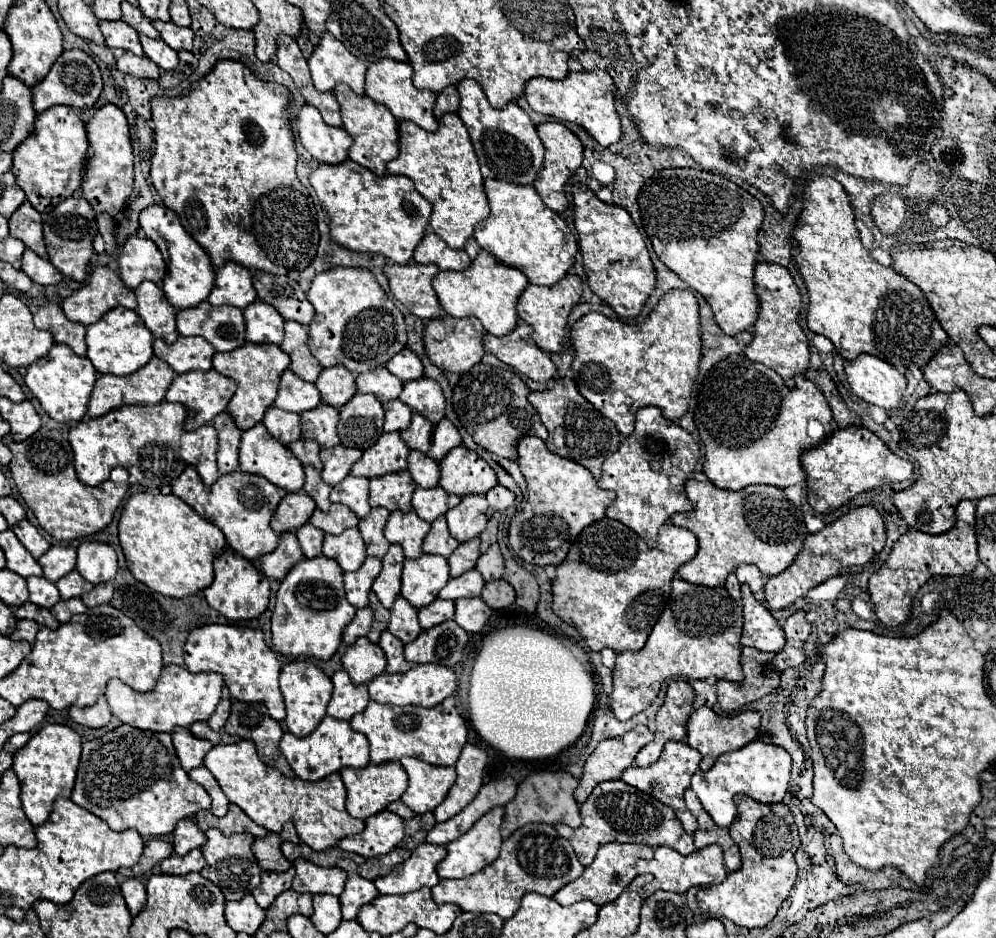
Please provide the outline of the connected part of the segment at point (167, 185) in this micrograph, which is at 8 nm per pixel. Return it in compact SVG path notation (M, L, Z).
M233 59L217 61L211 73L199 79L187 95L151 99L155 123L155 153L151 157L153 187L159 191L163 203L179 215L185 231L209 253L215 267L237 261L247 269L289 275L299 281L299 273L311 265L307 257L311 255L311 261L315 257L309 245L319 245L317 219L313 199L295 175L297 153L289 103L291 93L287 87L257 79L253 71Z

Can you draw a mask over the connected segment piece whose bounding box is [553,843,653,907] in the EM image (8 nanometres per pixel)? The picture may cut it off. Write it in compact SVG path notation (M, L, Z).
M605 843L605 845L599 847L595 861L589 867L585 867L585 873L579 879L575 879L569 885L565 885L563 889L559 889L553 895L553 899L557 903L561 903L561 905L571 905L571 903L577 903L581 899L589 899L589 901L593 901L599 907L605 905L605 903L611 903L633 881L633 877L635 877L635 869L633 869L635 867L635 861L639 857L645 857L645 855L649 855L649 859L653 857L653 849L649 845Z

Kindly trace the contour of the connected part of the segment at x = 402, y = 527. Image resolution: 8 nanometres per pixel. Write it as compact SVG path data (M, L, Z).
M395 509L385 525L385 537L389 543L399 543L403 547L405 557L417 559L423 553L421 543L429 529L431 523L423 521L415 511L403 513L401 509Z

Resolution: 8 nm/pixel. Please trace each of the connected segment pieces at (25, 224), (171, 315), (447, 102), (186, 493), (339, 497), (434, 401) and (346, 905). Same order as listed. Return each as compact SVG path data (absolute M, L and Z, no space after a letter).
M29 201L21 203L21 207L11 215L9 233L11 237L21 239L37 255L47 257L45 243L43 243L43 219L41 213Z
M143 281L141 287L135 289L137 295L137 313L141 315L143 323L151 329L155 337L161 337L169 343L177 341L179 333L175 329L175 313L177 309L169 305L163 289L153 281Z
M447 87L437 95L437 103L435 103L435 117L443 117L445 113L455 113L459 109L459 91L457 87Z
M187 465L185 471L173 481L171 493L189 503L201 517L217 525L233 551L243 553L245 559L253 561L265 553L271 553L277 547L277 533L271 529L269 521L273 509L281 501L279 489L261 475L251 475L243 471L233 471L221 475L213 485L205 485L193 465Z
M347 475L341 483L337 483L331 491L331 503L347 505L359 519L369 515L369 479Z
M421 377L415 381L405 381L399 399L409 405L411 409L419 411L431 423L441 421L445 415L445 395L437 381L429 377Z
M351 871L349 877L347 877L347 883L345 883L345 891L339 897L343 919L355 919L361 905L371 903L377 895L379 895L379 891L377 891L373 881L363 879L355 871Z

